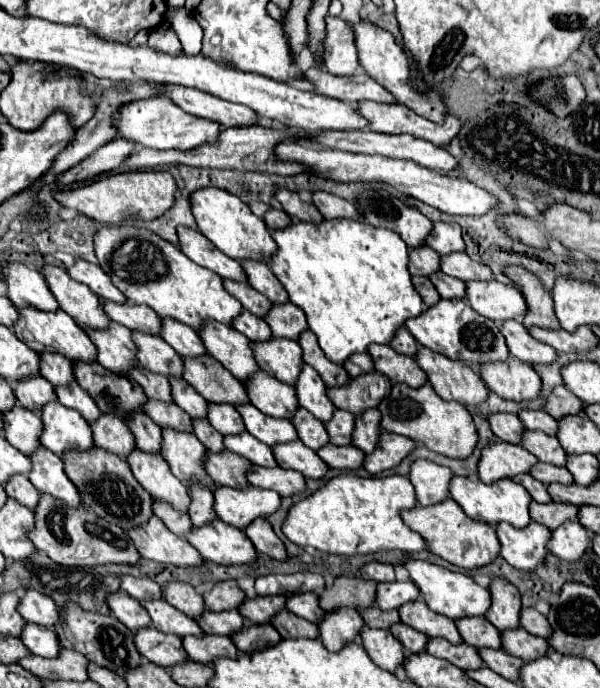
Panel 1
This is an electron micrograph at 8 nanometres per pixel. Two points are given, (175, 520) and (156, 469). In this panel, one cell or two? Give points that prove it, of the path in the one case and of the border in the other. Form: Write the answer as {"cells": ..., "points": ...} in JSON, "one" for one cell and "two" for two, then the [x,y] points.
{"cells":"two","points":[[154,499],[168,503],[170,506],[172,506],[172,508],[178,510],[178,512],[183,512],[184,514],[188,515]]}

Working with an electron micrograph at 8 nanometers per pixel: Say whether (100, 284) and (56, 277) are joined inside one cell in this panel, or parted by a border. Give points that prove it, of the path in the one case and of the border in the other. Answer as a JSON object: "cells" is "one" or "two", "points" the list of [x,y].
{"cells":"two","points":[[65,268],[66,272],[74,280],[88,286],[104,302]]}

